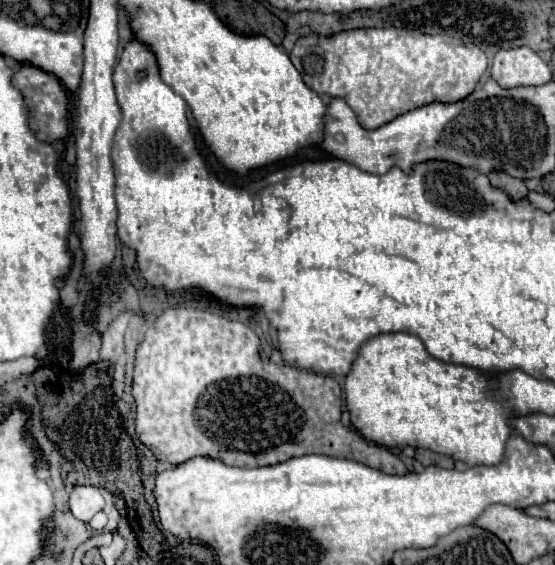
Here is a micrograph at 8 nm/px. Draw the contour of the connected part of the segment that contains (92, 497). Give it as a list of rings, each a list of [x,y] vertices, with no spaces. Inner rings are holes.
[[[75,486],[69,494],[69,508],[77,520],[89,522],[97,512],[105,508],[105,500],[93,486]]]

